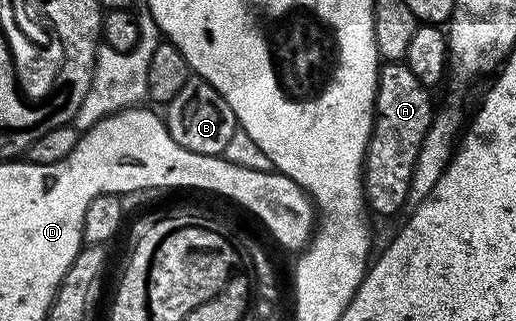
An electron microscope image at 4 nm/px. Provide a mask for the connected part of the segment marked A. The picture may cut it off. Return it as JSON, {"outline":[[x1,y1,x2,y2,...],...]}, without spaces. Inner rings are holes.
{"outline":[[387,63,380,68,375,118,367,156,363,159,363,195,366,208,372,214,391,217,407,205,409,181,415,177,413,167,417,163,417,151,421,151,421,143,431,126,431,93,405,63]]}

